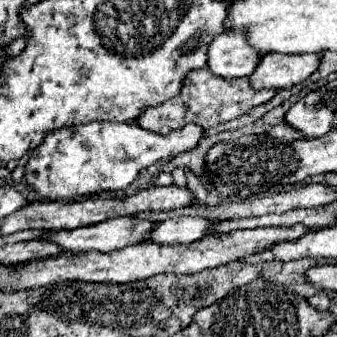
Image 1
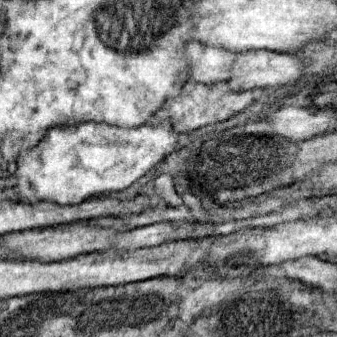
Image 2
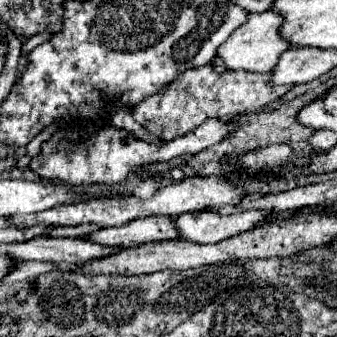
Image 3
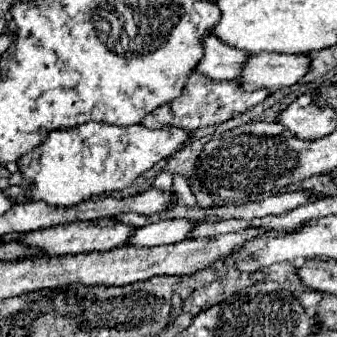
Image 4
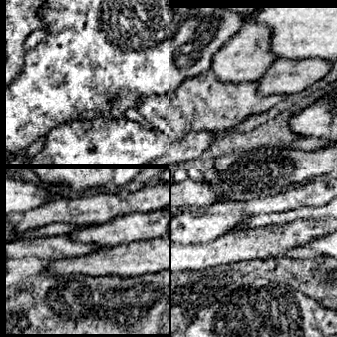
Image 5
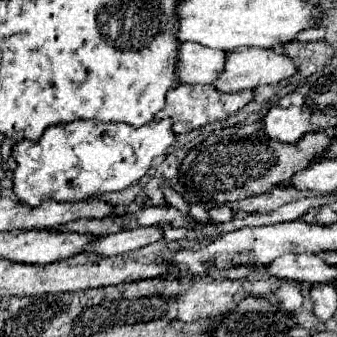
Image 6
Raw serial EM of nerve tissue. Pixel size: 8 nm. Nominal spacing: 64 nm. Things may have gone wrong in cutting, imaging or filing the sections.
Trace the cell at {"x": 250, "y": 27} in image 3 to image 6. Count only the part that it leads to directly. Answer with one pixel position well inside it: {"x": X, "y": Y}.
{"x": 197, "y": 64}

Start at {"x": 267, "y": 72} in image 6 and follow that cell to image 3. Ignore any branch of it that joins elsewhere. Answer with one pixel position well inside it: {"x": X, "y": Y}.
{"x": 296, "y": 66}

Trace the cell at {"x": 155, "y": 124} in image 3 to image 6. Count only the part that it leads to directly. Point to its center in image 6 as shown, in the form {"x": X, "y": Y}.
{"x": 191, "y": 107}

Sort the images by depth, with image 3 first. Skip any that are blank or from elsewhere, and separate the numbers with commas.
3, 5, 1, 4, 2, 6

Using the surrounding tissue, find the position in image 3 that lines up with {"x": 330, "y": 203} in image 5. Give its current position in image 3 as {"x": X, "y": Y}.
{"x": 328, "y": 203}

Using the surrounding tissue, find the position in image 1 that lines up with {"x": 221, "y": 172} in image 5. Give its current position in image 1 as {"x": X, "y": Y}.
{"x": 219, "y": 172}

